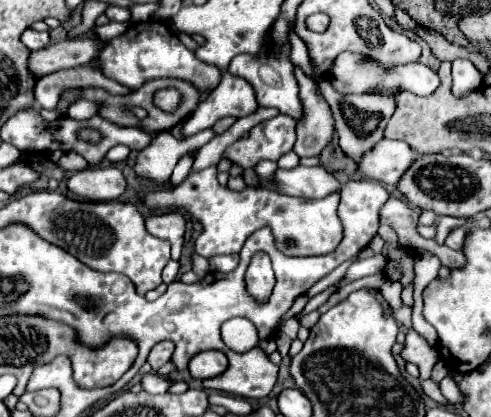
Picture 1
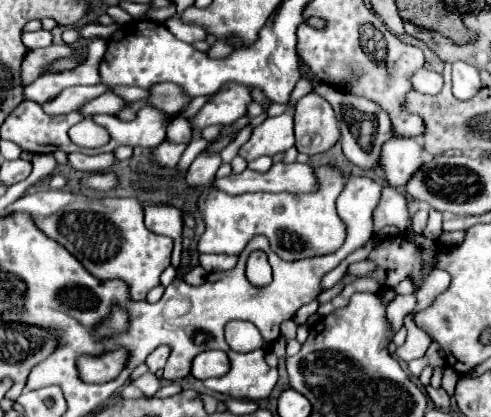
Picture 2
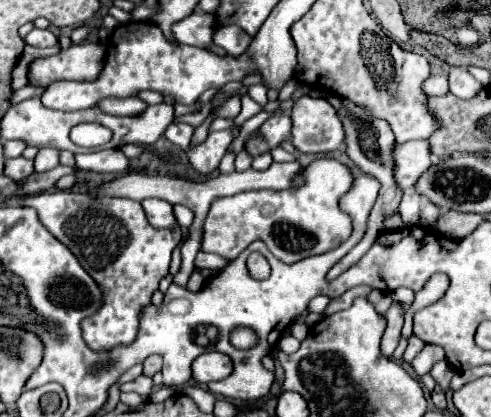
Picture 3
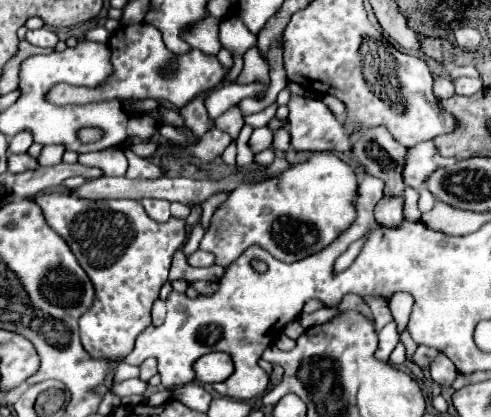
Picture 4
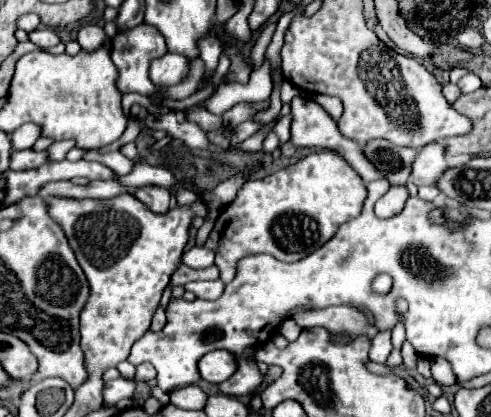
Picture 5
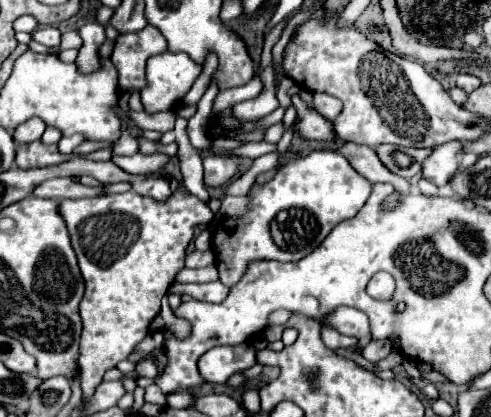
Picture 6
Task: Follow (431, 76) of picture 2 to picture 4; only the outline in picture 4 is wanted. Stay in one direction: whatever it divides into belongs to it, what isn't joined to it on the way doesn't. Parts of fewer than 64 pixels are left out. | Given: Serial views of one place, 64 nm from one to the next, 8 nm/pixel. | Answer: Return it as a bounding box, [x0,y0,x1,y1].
[434,78,456,98]

